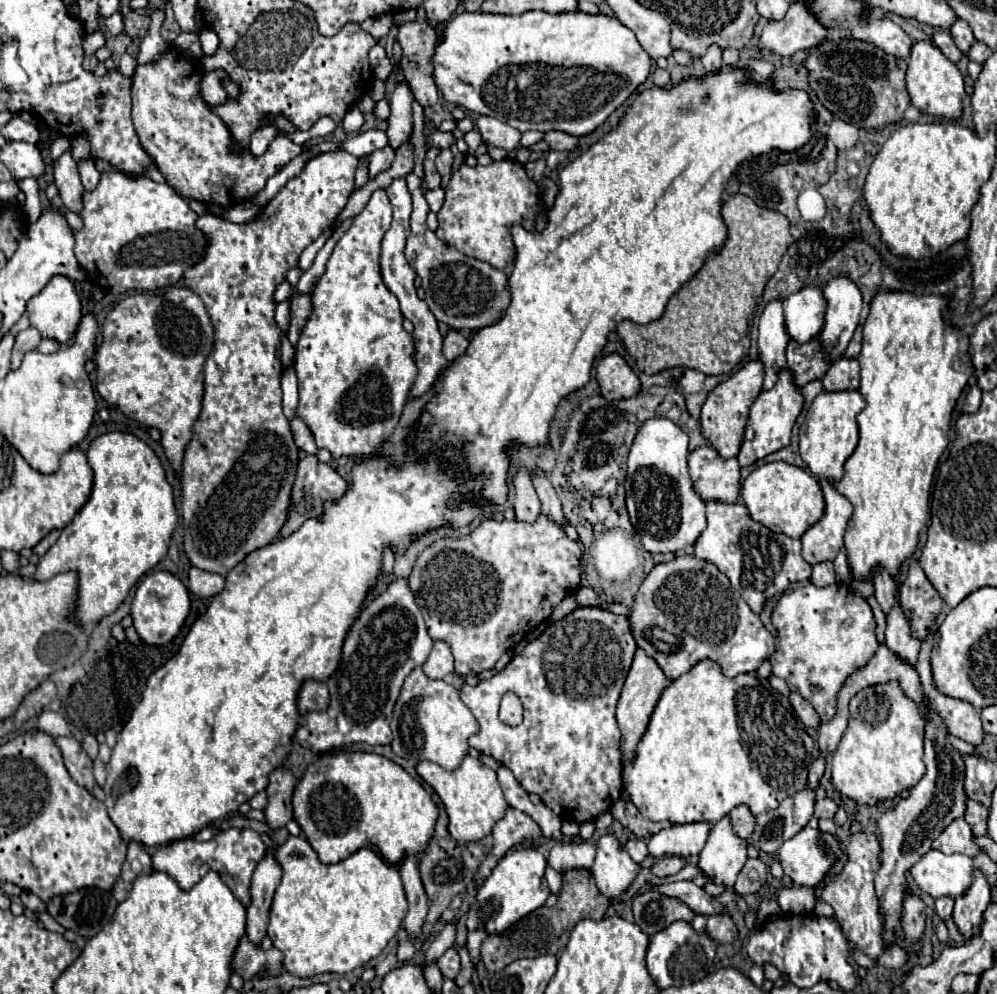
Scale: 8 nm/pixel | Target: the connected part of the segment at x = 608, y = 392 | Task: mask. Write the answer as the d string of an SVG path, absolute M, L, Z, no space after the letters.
M610 354L596 366L596 378L606 400L632 398L640 392L640 380L620 354Z

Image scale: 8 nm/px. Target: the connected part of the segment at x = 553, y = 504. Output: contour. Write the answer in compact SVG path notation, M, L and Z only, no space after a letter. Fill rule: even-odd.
M536 472L536 476L534 476L534 488L536 488L538 498L542 502L542 514L548 516L548 518L552 518L558 526L564 528L568 524L568 520L566 520L566 516L562 512L562 504L558 500L556 492L554 492L554 488L550 484L550 478L544 472Z

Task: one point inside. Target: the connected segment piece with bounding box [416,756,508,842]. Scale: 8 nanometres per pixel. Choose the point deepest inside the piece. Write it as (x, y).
(471, 794)

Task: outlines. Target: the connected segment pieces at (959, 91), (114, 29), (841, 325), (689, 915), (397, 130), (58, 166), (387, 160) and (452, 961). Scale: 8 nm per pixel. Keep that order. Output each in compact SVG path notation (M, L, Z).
M916 42L912 46L908 72L908 94L912 98L912 106L920 112L930 114L934 118L948 118L958 120L962 116L962 98L964 98L964 78L954 62L950 62L934 44L930 42Z
M118 6L118 10L108 18L108 30L112 36L118 36L124 30L124 20L122 20L122 8Z
M844 274L834 276L824 288L826 316L824 326L818 334L822 352L828 360L836 360L844 354L860 318L862 294L858 286Z
M652 888L634 896L632 912L634 912L634 922L648 936L664 930L676 920L690 922L694 918L694 912L682 900L664 896Z
M406 82L398 84L390 98L392 112L388 118L388 132L386 132L388 142L394 150L409 140L409 131L413 129L412 102L414 102L414 96L410 86Z
M62 154L58 160L54 160L54 182L60 190L60 198L62 198L64 206L68 210L80 214L84 186L80 182L78 166L76 166L72 154Z
M386 146L384 150L376 150L370 158L370 178L374 178L376 174L388 170L392 160L394 160L394 150L390 146Z
M448 948L440 958L438 958L438 966L442 970L444 976L448 978L456 978L458 970L460 970L460 956L456 952L456 948Z

